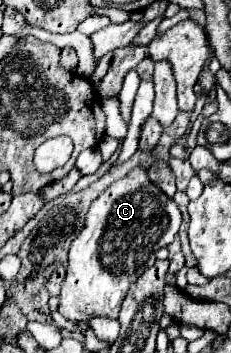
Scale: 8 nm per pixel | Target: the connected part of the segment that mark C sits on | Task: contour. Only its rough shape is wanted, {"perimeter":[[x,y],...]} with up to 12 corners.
{"perimeter":[[145,168],[113,182],[69,248],[59,314],[117,318],[181,226]]}

